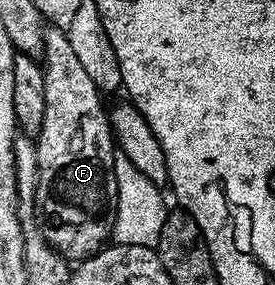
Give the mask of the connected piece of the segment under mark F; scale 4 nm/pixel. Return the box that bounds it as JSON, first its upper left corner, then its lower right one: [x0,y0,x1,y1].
[32,27,117,262]

